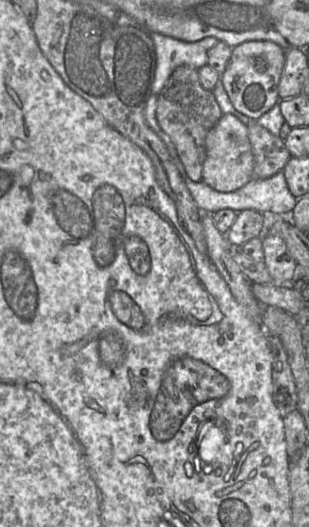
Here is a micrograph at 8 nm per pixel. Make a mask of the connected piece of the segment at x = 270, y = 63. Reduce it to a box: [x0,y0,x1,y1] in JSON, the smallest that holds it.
[221,41,286,120]

